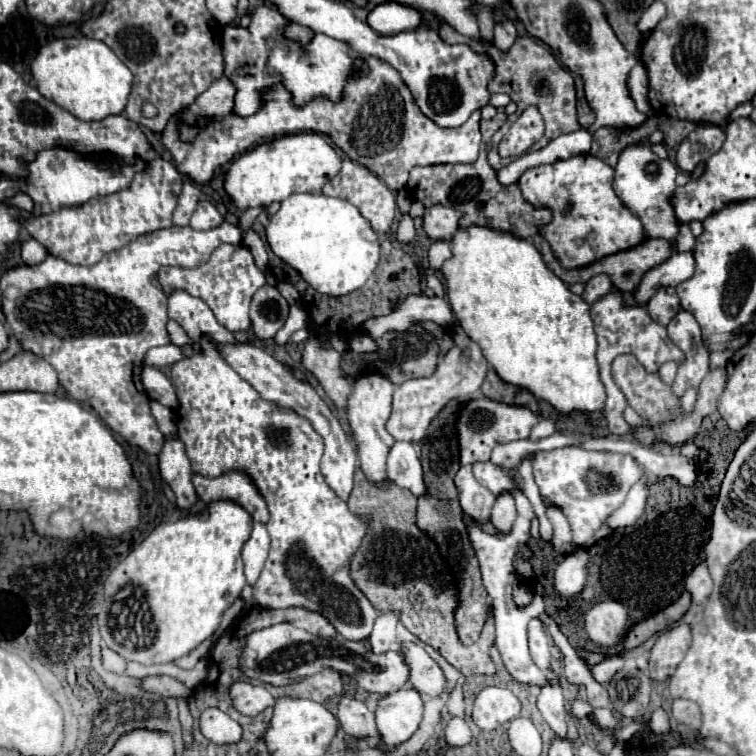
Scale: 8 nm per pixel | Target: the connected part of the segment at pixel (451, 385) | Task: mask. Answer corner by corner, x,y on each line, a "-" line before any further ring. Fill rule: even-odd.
457,326
453,332
453,348
439,360
437,370
429,378
415,378
407,380
401,386
395,388
393,394
393,414
387,422
387,430
395,440
405,440
405,442
421,442
425,438
425,432
437,412
445,408
447,402
451,400
467,400
479,394
479,388
485,380
487,374
487,360
481,354
481,348

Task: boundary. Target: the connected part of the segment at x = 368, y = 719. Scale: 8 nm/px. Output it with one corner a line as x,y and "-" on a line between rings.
343,696
337,704
337,720
341,722
343,730
349,736
357,740
365,740
371,748
379,746
379,732
375,728
375,716
361,700

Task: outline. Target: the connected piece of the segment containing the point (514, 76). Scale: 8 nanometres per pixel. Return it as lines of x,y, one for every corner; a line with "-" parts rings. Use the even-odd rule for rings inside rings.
523,36
523,38
515,40
515,44
511,46
509,52
505,52
505,54
499,50
493,52
493,62
495,62
495,76
491,80
489,92
491,94
505,92
517,104
517,112
511,114
503,126
511,126
529,104
535,104
545,118
547,132
537,144
531,146
531,150
539,150
539,148
547,146
547,142
551,142
553,138
581,128
577,122
577,108
575,108
577,98
575,98
573,76
569,74
569,70
565,70
563,66
557,64
553,54
545,46
537,44
531,36

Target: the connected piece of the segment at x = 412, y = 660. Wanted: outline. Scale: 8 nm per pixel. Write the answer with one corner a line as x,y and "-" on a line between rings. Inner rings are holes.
399,644
399,652
405,656
405,664
409,664
409,686
421,692
421,696
439,696
445,690
445,678
441,668
429,658
429,654
413,644

